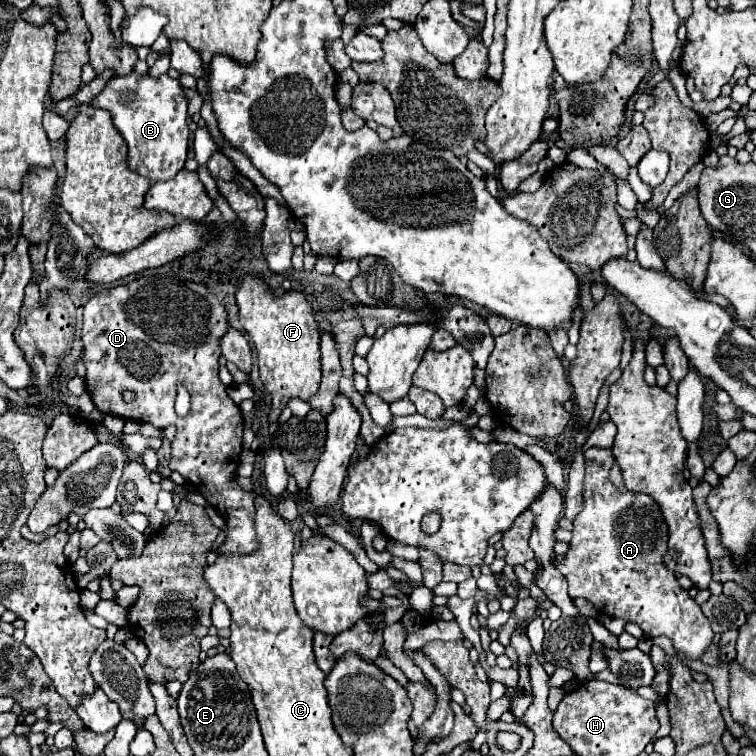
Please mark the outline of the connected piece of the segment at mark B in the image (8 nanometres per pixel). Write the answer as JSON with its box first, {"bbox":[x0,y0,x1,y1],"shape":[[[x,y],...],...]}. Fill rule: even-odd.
{"bbox":[90,71,188,181],"shape":[[[132,71],[130,75],[112,77],[106,87],[90,101],[112,115],[114,125],[130,147],[130,169],[156,181],[174,179],[184,167],[184,149],[188,149],[188,101],[176,79],[168,75],[150,77]]]}

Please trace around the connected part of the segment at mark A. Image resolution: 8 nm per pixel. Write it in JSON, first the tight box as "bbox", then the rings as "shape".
{"bbox":[554,447,712,659],"shape":[[[592,447],[584,451],[586,455],[586,473],[584,473],[584,507],[574,519],[570,547],[562,559],[554,559],[554,567],[568,581],[568,595],[572,599],[584,597],[588,599],[600,613],[610,617],[622,617],[636,623],[648,637],[666,635],[674,647],[686,655],[688,659],[700,659],[702,653],[712,643],[710,621],[702,613],[700,605],[688,595],[686,589],[678,585],[676,575],[666,567],[664,555],[668,553],[668,527],[658,511],[654,499],[644,493],[618,491],[614,483],[610,483],[610,467],[614,465],[612,451]]]}

